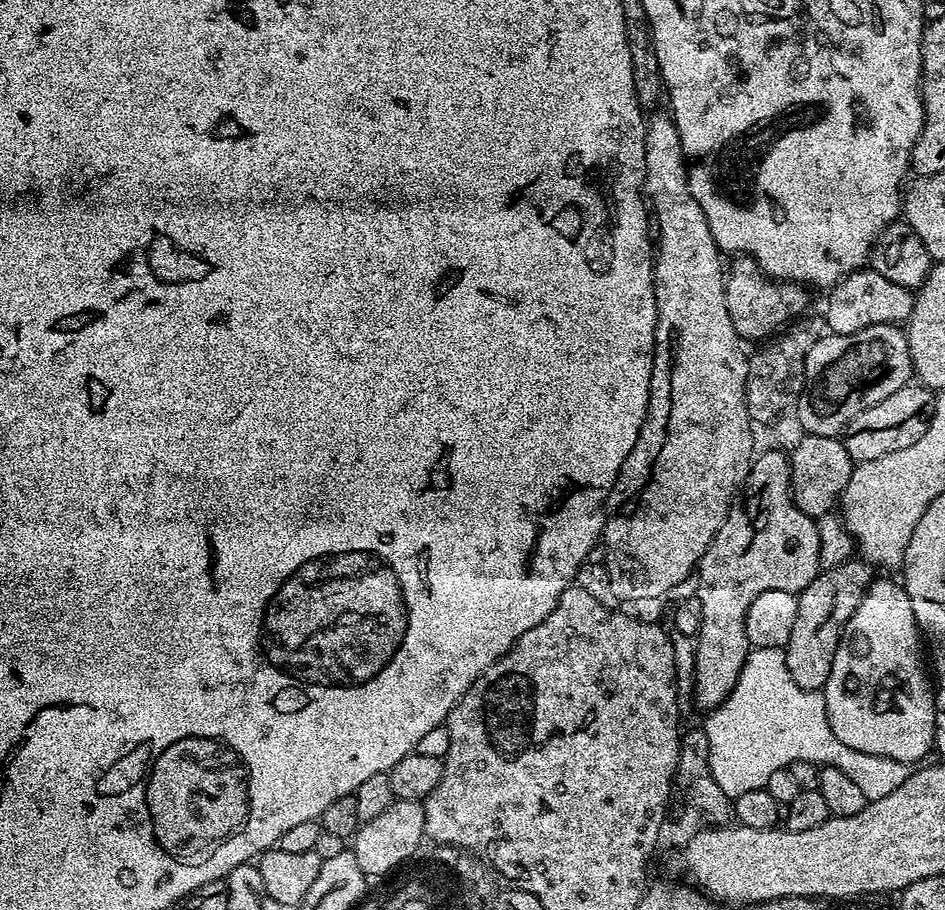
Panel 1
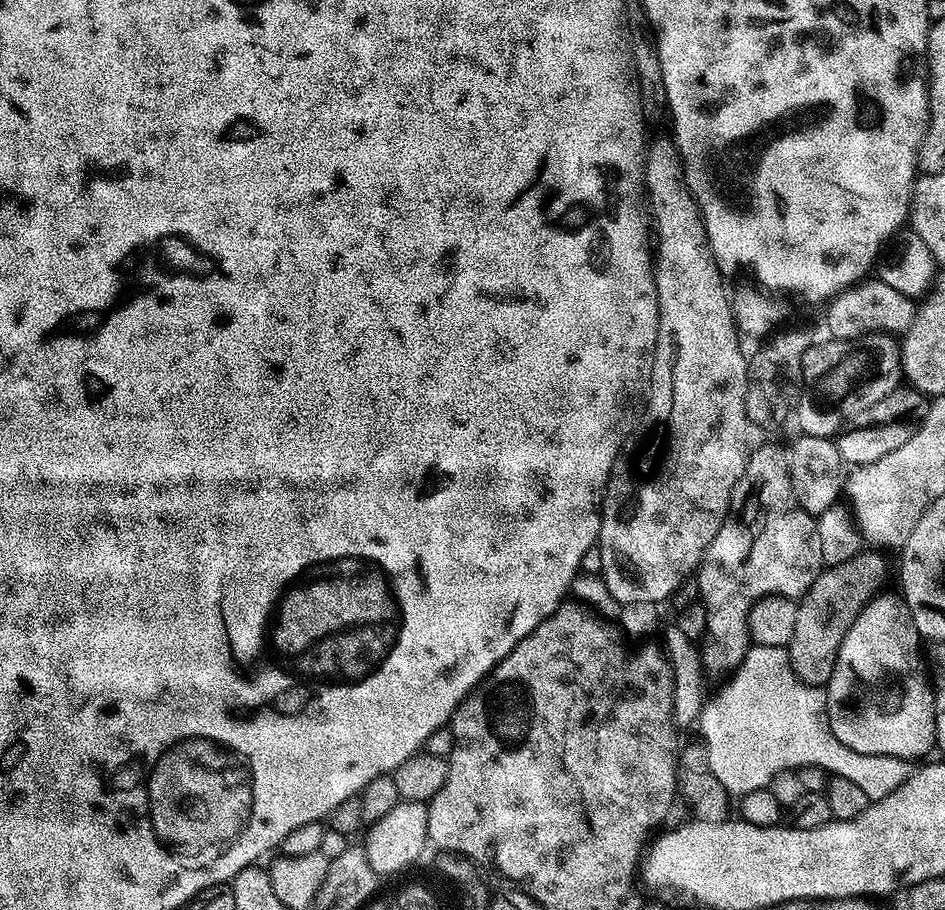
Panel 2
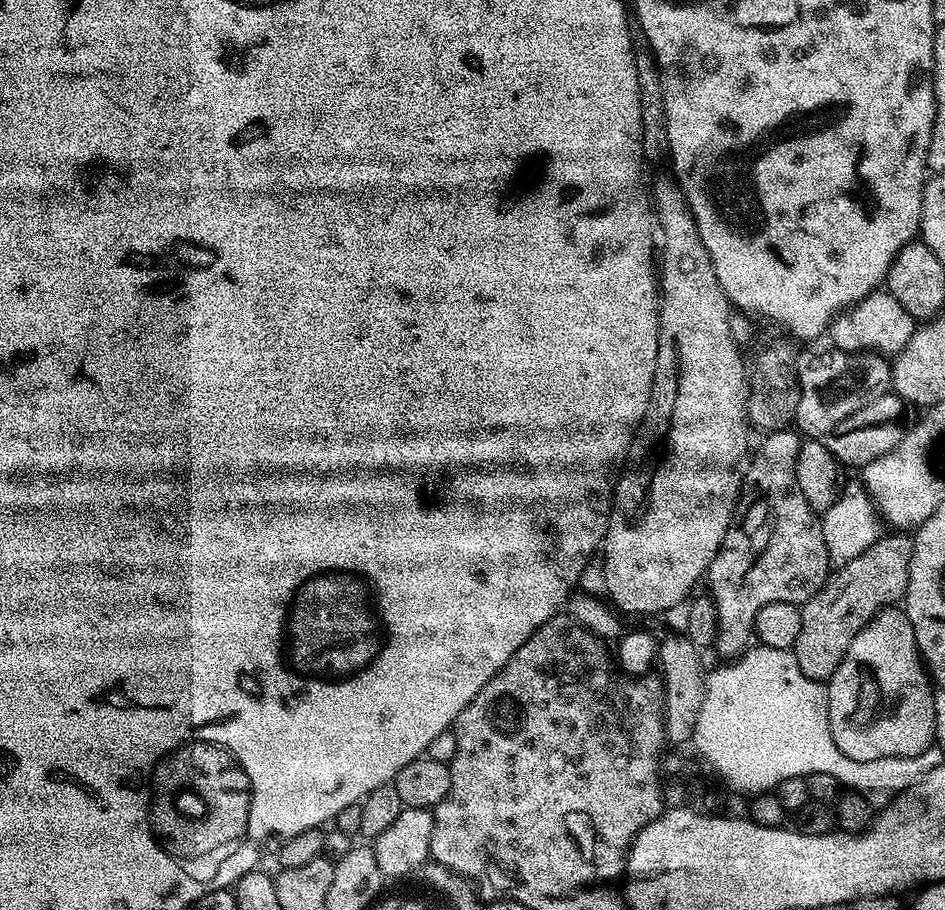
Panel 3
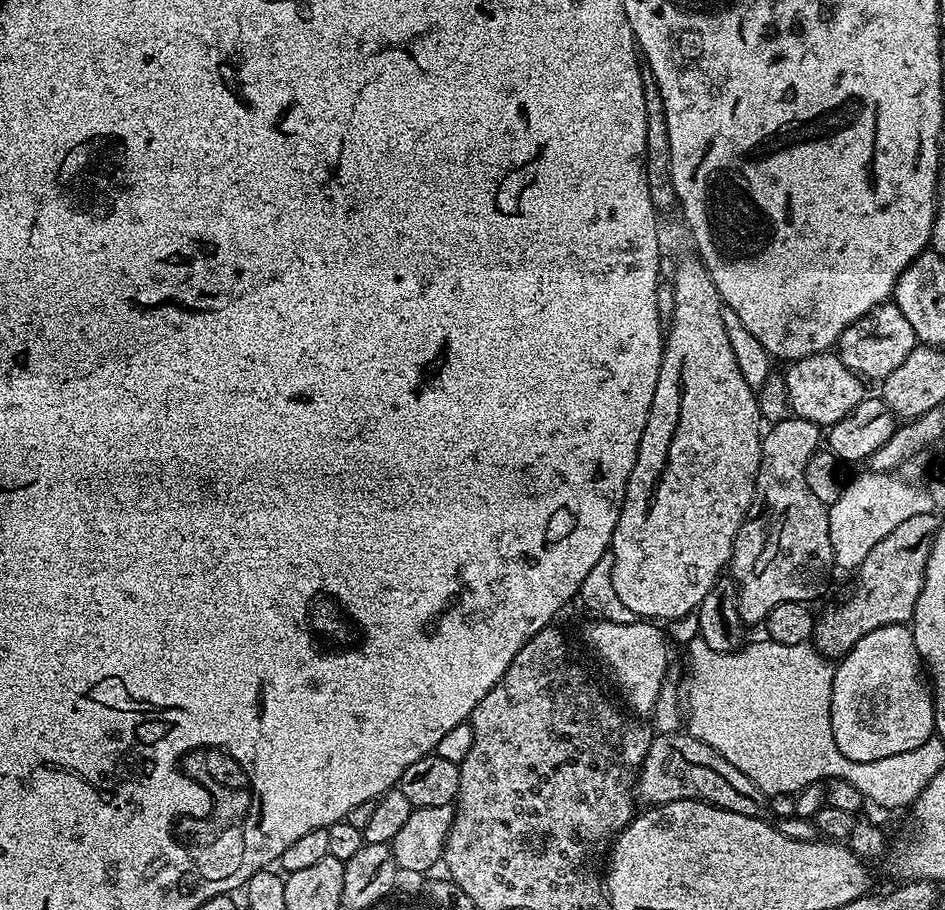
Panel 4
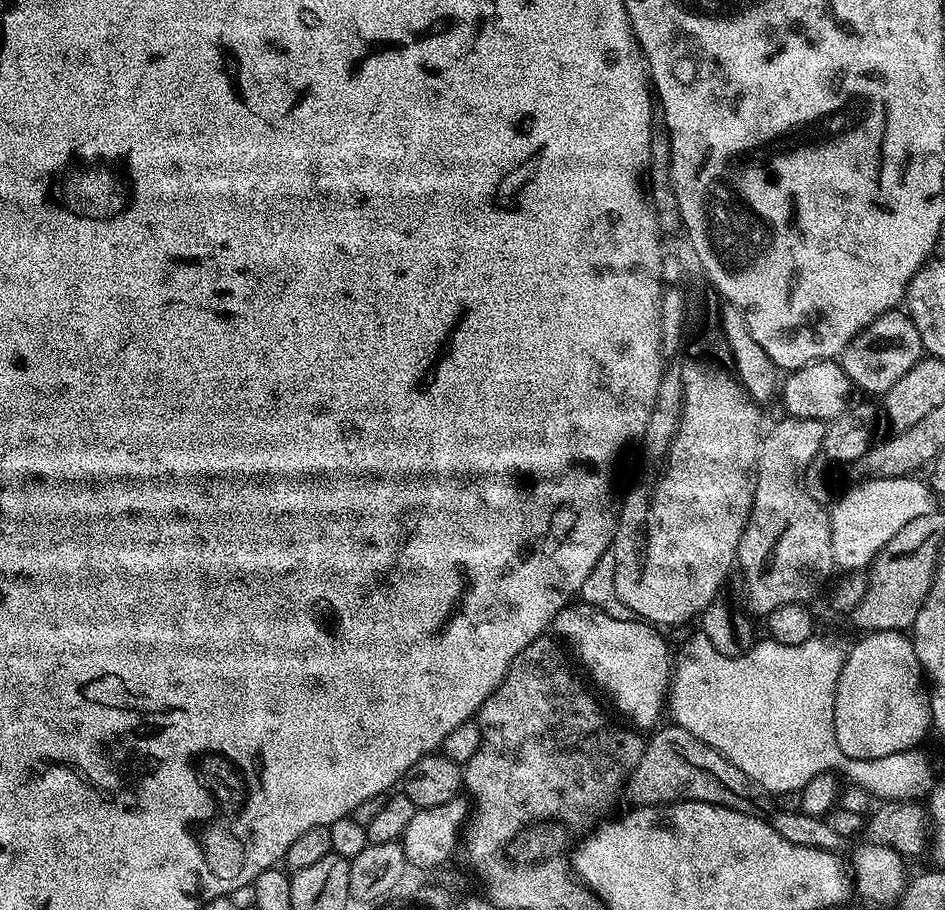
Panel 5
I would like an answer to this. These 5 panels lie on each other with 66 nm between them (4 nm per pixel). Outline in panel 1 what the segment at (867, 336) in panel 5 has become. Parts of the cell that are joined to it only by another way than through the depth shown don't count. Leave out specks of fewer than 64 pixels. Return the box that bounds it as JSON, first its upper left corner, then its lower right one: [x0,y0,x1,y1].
[822,266,913,334]

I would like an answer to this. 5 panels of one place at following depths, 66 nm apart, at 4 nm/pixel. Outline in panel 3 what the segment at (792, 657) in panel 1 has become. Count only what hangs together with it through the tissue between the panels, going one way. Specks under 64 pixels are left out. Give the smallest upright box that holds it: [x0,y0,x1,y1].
[794,534,913,682]

